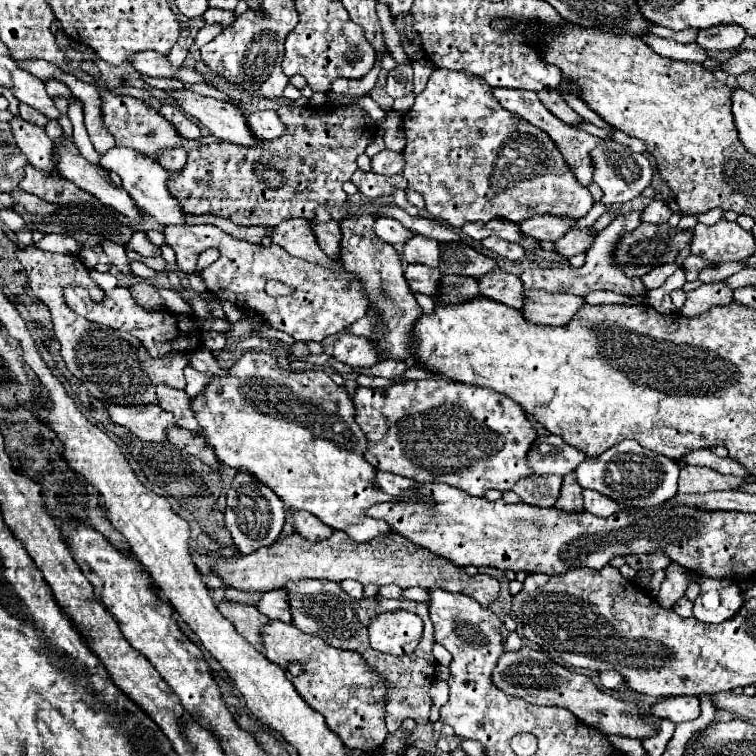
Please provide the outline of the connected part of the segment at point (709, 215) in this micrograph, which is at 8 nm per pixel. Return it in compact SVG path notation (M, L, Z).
M710 209L702 215L696 215L698 217L698 223L704 223L704 225L716 225L720 219L722 219L724 211L722 209Z

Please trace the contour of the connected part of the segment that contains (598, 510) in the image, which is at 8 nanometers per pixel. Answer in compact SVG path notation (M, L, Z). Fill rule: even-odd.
M584 489L584 491L582 491L582 497L584 497L584 509L590 511L592 515L598 515L598 517L608 517L608 515L612 515L614 511L620 509L618 503L610 501L606 495L602 495L602 493L598 493L598 491Z

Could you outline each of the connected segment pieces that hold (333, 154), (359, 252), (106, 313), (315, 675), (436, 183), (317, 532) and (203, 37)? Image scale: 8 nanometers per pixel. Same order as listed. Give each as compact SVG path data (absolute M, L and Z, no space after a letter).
M286 105L278 109L278 115L288 125L288 133L282 135L282 139L270 141L270 149L282 155L282 161L278 161L280 165L274 167L282 173L284 185L270 189L254 171L250 171L250 185L242 185L242 195L216 195L238 201L238 225L278 225L294 217L312 219L318 205L344 203L348 195L342 191L342 183L358 169L356 159L364 153L376 133L374 119L360 105Z
M372 215L350 217L340 223L340 229L342 229L342 255L340 257L346 263L346 271L356 275L358 281L364 285L364 297L368 299L366 315L362 319L358 319L354 325L350 325L346 331L354 333L354 335L374 337L372 329L376 327L376 323L380 319L382 333L380 333L378 343L386 351L388 359L402 361L410 367L422 367L420 361L412 355L412 347L416 345L412 325L422 317L422 307L414 299L414 293L410 291L410 287L404 279L400 255L396 253L396 249L390 243L380 241L374 235L374 223L376 223L376 217L372 217Z
M70 285L64 291L66 301L70 303L70 309L76 311L78 315L86 317L88 321L118 329L118 331L126 331L134 337L138 337L142 341L142 345L150 351L150 355L164 355L170 351L196 351L200 347L200 333L198 327L194 323L192 317L184 317L184 315L174 315L170 311L146 311L144 307L140 307L136 301L132 301L130 293L126 287L114 287L110 293L104 295L102 303L94 303L88 295L86 289L78 287L78 285Z
M270 621L262 629L262 641L262 653L282 667L298 695L312 709L324 715L326 725L342 739L346 747L356 747L366 753L382 749L388 735L384 725L388 683L366 665L366 659L358 651L336 649L322 639L306 635L294 625L282 621Z
M434 69L426 89L416 97L412 109L404 113L402 121L406 131L406 149L402 151L406 167L402 175L408 179L408 189L418 191L426 201L428 213L450 227L464 227L466 223L478 221L488 223L490 219L510 219L520 223L534 215L580 219L594 205L590 191L578 183L574 171L564 161L550 135L502 109L494 99L490 85L478 75Z
M296 511L296 533L310 541L324 541L334 533L334 529L324 525L318 517L310 515L308 511Z
M206 25L206 27L202 27L202 31L196 35L196 47L200 49L204 43L210 43L222 31L224 31L224 27L220 27L220 25Z

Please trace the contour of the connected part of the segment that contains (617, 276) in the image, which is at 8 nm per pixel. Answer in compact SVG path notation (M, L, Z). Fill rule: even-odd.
M630 211L630 213L620 215L616 221L612 221L606 229L602 229L598 233L598 239L594 239L594 247L588 251L586 263L582 267L578 267L578 269L574 269L574 267L528 269L520 275L524 289L528 289L528 291L530 289L546 289L546 291L554 291L554 293L572 293L572 295L586 295L590 291L614 291L614 293L622 293L622 295L630 295L630 297L646 293L648 289L644 287L644 283L638 277L628 277L622 271L622 267L616 265L616 259L614 259L614 251L616 251L618 241L622 239L622 235L632 233L640 223L642 223L640 211Z

